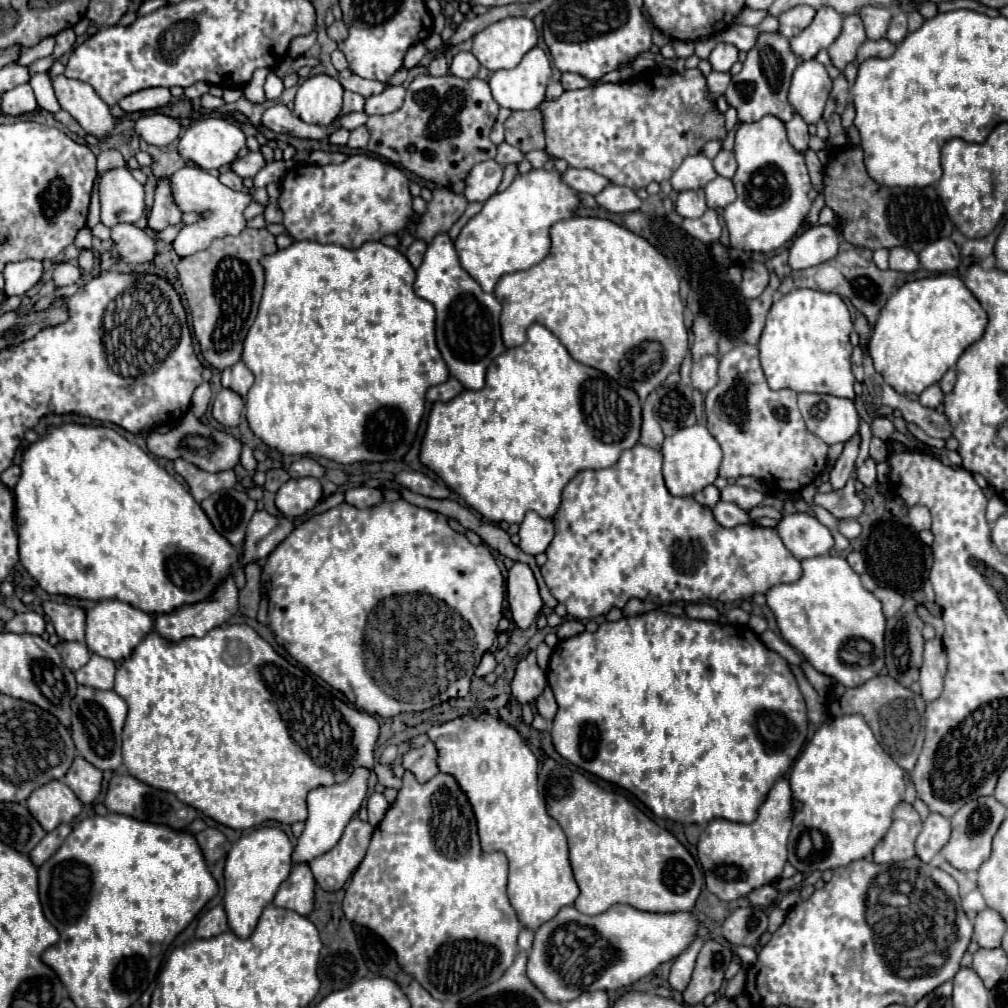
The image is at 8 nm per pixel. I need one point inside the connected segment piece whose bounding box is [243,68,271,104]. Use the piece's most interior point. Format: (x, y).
(253, 91)

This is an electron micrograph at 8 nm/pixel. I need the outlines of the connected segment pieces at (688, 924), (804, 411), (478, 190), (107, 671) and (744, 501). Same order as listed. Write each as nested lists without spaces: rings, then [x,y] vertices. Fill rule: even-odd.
[[[617,903],[605,913],[591,917],[579,913],[573,905],[567,905],[535,931],[533,947],[527,959],[527,977],[549,1001],[561,1003],[577,999],[585,991],[623,989],[653,973],[661,963],[675,959],[681,951],[685,951],[695,939],[697,925],[699,923],[693,913],[645,913]]]
[[[799,393],[799,411],[807,429],[827,445],[847,441],[859,429],[857,409],[853,401],[845,397]]]
[[[483,161],[479,165],[475,165],[469,173],[469,177],[465,179],[465,197],[467,201],[485,201],[489,199],[497,187],[501,185],[503,179],[503,171],[505,167],[499,165],[497,161]]]
[[[91,655],[89,663],[85,667],[81,667],[75,677],[79,685],[87,685],[93,689],[113,689],[113,681],[115,681],[115,663],[99,657],[99,655]]]
[[[729,483],[725,489],[721,489],[721,501],[731,501],[743,509],[753,509],[763,501],[763,493],[747,487],[739,487],[735,483]]]

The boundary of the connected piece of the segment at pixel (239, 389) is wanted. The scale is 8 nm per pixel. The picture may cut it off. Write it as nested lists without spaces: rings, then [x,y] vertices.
[[[239,361],[237,365],[231,365],[229,369],[223,371],[223,387],[235,391],[237,395],[245,397],[247,391],[253,385],[253,375],[249,373],[249,369],[245,367],[243,361]]]

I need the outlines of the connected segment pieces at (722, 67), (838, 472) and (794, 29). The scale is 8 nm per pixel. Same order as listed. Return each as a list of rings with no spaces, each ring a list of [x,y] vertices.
[[[717,43],[717,47],[711,51],[709,61],[715,71],[729,71],[731,65],[737,61],[737,47],[731,43]]]
[[[855,435],[851,441],[847,441],[841,457],[837,459],[837,463],[835,463],[833,469],[831,469],[831,479],[829,479],[829,483],[831,483],[833,491],[839,491],[839,489],[845,487],[847,479],[851,477],[851,473],[853,473],[853,469],[855,469],[857,453],[859,453],[859,437]]]
[[[797,5],[779,15],[779,33],[787,39],[799,35],[815,17],[815,9],[809,5]]]

